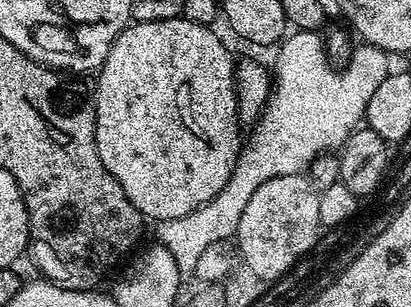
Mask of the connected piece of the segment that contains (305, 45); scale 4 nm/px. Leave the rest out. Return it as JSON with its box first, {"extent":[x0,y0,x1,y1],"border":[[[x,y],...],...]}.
{"extent":[155,30,390,268],"border":[[[311,30],[292,33],[289,33],[279,43],[275,51],[277,54],[276,72],[274,68],[274,93],[263,103],[259,111],[261,112],[260,123],[257,124],[256,131],[249,138],[247,135],[246,141],[239,147],[236,162],[232,166],[224,187],[205,206],[199,206],[186,216],[169,222],[161,222],[155,227],[156,234],[160,237],[157,238],[159,245],[165,246],[173,254],[174,260],[181,268],[187,268],[187,266],[194,268],[198,262],[198,256],[202,256],[203,249],[210,248],[210,244],[215,242],[231,239],[235,235],[238,220],[242,220],[242,212],[246,212],[246,204],[250,204],[250,196],[254,196],[254,192],[258,192],[258,188],[266,184],[266,180],[274,180],[280,176],[303,175],[304,169],[319,154],[324,154],[327,150],[339,151],[345,140],[352,135],[353,130],[361,125],[368,109],[370,96],[378,92],[378,84],[382,84],[382,80],[390,73],[389,55],[374,46],[365,45],[360,58],[349,64],[345,74],[339,74],[328,63],[326,42],[319,38],[321,36],[319,33]]]}

